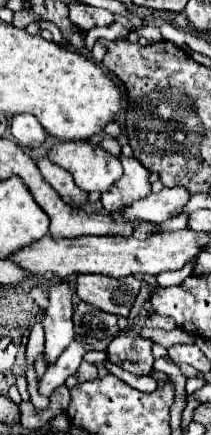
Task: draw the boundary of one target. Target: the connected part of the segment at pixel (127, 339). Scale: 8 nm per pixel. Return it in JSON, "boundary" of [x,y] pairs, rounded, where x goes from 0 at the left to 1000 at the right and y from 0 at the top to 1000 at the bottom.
{"boundary":[[[573,768],[526,782],[507,800],[517,832],[545,841],[573,841],[583,851],[678,864],[716,860],[725,851],[725,818],[716,818],[716,782],[687,782],[668,772],[630,768]]]}

